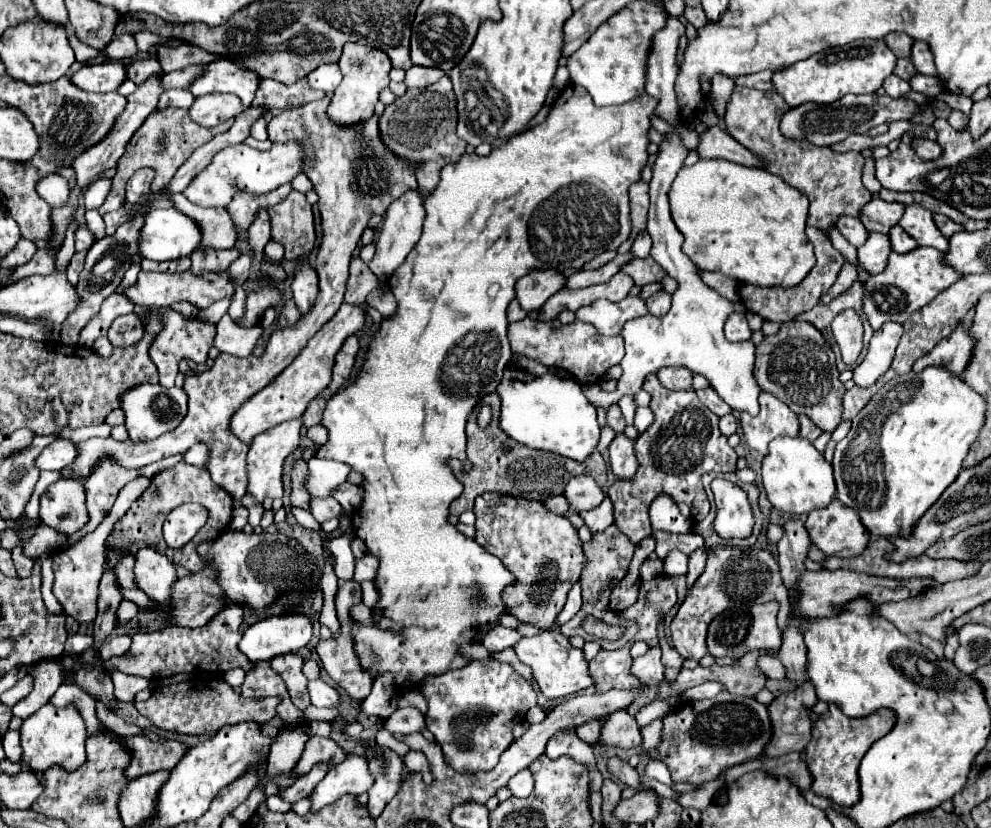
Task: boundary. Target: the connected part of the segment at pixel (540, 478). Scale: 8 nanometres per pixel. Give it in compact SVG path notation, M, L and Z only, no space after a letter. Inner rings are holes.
M491 393L485 397L483 403L491 405L493 419L491 419L489 427L483 429L477 425L479 409L473 409L473 413L469 417L469 423L467 423L467 459L473 465L469 475L463 473L461 461L457 461L457 459L451 461L453 473L465 485L463 495L451 503L451 515L461 515L463 511L471 511L475 497L479 497L487 491L497 491L497 493L505 493L505 495L513 495L513 497L521 497L521 499L531 499L531 501L543 501L543 499L553 497L553 495L563 495L565 485L567 485L567 475L577 477L579 473L587 473L587 475L595 477L601 487L605 485L605 479L607 479L605 461L597 451L591 453L583 463L579 463L579 461L567 459L567 457L557 455L557 453L535 451L535 449L529 449L525 445L519 445L519 443L511 441L509 437L501 435L501 429L499 429L499 395ZM505 447L509 449L509 453L505 453Z

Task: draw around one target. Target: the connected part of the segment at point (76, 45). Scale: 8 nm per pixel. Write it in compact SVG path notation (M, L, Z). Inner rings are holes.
M69 29L69 37L71 37L71 47L75 49L75 57L77 57L77 61L91 61L91 59L95 59L99 53L95 53L95 49L87 49L87 45L83 45L73 33L71 33L71 29Z

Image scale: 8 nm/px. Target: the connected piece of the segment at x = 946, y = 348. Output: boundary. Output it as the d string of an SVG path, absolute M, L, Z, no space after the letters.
M959 323L957 329L953 329L951 337L945 337L943 341L939 341L939 345L935 345L935 349L931 349L927 355L915 361L913 371L921 371L927 365L939 365L941 361L947 361L947 365L951 365L951 371L959 375L967 369L973 357L973 347L975 337L971 337L969 329L965 329L965 325Z

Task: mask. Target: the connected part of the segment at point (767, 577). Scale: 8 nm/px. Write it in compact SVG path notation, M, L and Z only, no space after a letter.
M713 547L707 551L707 565L703 575L695 581L691 591L687 593L683 605L677 611L677 617L671 623L673 647L685 659L701 659L707 655L707 625L715 613L727 609L727 605L751 601L751 603L767 603L775 599L779 603L781 615L789 615L789 593L781 581L779 565L775 557L763 549L739 549L739 547Z

